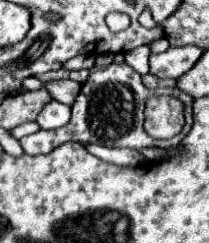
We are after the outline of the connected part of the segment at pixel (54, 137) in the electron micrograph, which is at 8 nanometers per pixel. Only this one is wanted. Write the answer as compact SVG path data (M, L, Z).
M126 63L122 65L110 65L102 71L96 71L88 77L88 81L82 85L80 95L76 97L72 105L72 119L68 125L54 129L54 131L36 131L32 135L26 135L20 139L20 145L24 153L28 155L46 155L52 149L60 147L68 141L78 143L98 143L106 147L130 147L130 149L142 149L142 147L176 147L184 135L176 135L166 141L156 141L144 131L144 105L148 97L154 95L172 95L184 103L184 109L188 111L192 107L192 101L188 95L182 95L182 91L176 89L146 89L140 81L140 75Z

